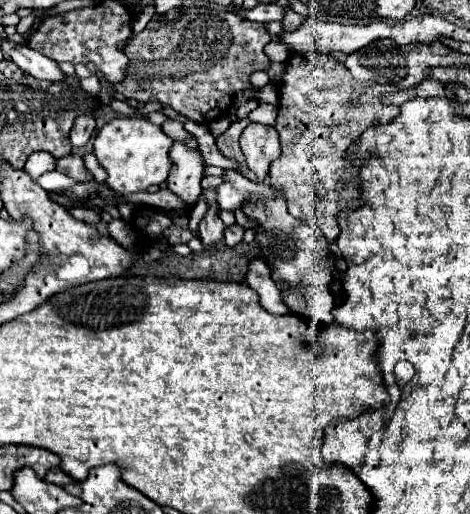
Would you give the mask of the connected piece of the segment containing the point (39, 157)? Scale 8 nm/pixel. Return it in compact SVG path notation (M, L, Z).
M35 152L35 154L29 156L29 160L25 164L25 170L37 180L41 174L55 170L55 158L47 152Z

